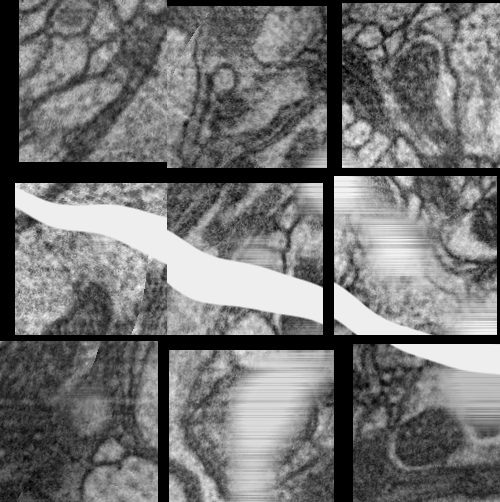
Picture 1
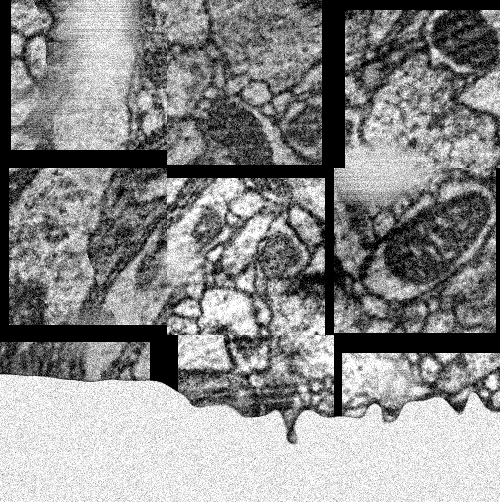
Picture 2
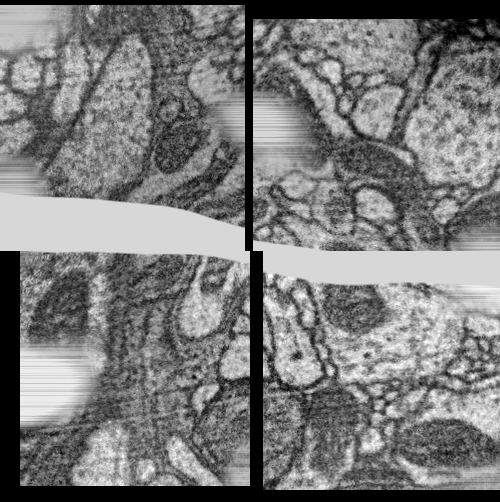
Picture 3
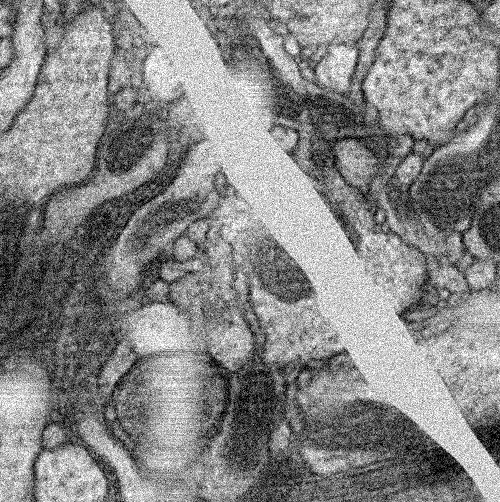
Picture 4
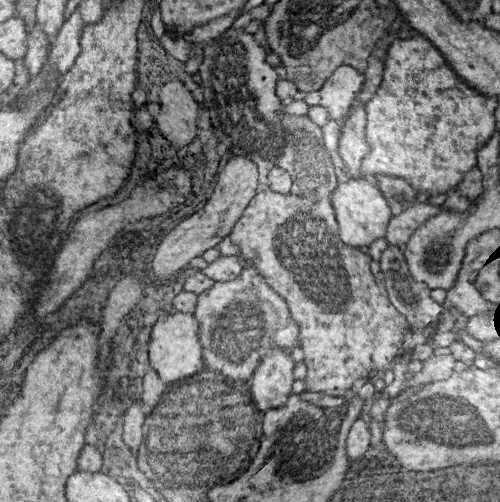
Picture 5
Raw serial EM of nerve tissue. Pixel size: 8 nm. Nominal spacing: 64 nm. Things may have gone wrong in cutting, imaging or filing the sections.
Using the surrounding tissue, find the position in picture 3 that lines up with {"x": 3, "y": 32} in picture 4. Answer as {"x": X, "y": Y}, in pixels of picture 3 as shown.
{"x": 49, "y": 53}

